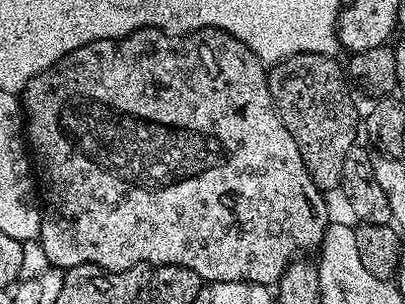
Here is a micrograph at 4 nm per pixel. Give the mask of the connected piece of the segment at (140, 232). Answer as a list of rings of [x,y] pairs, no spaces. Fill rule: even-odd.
[[[140,28],[129,36],[122,36],[118,40],[95,40],[81,48],[75,48],[70,54],[66,54],[54,66],[50,66],[42,74],[38,74],[24,87],[22,93],[22,111],[26,125],[26,143],[30,149],[31,159],[34,161],[34,172],[38,177],[38,188],[42,193],[42,211],[40,214],[40,235],[38,243],[46,254],[49,265],[53,268],[67,270],[79,264],[93,264],[104,268],[108,272],[121,272],[127,268],[141,266],[155,266],[157,264],[177,264],[194,270],[194,274],[200,276],[204,282],[238,282],[249,280],[255,284],[275,285],[280,275],[286,270],[286,266],[297,259],[298,254],[304,254],[307,248],[319,249],[324,243],[324,232],[328,229],[330,217],[328,217],[328,204],[324,201],[325,193],[310,178],[306,166],[302,162],[302,154],[298,154],[298,142],[290,138],[290,130],[280,120],[276,112],[276,101],[273,100],[268,89],[268,73],[265,61],[260,60],[238,38],[234,38],[228,32],[217,28],[202,28],[199,32],[189,32],[183,36],[173,36],[171,32],[164,32],[161,28]]]

